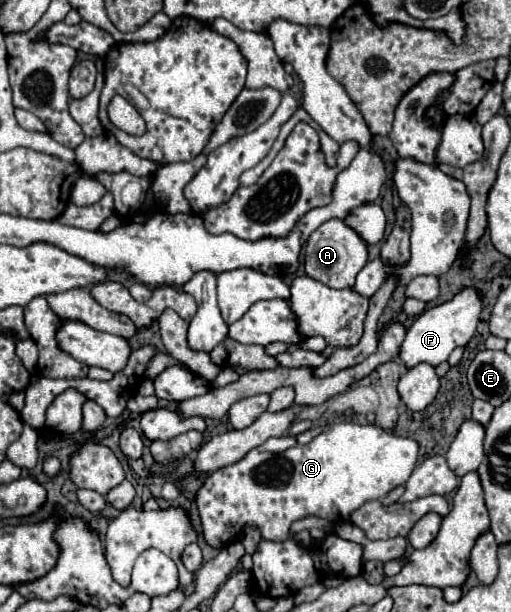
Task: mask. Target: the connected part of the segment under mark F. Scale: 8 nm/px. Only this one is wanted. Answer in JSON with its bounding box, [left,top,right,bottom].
[399,287,483,367]

